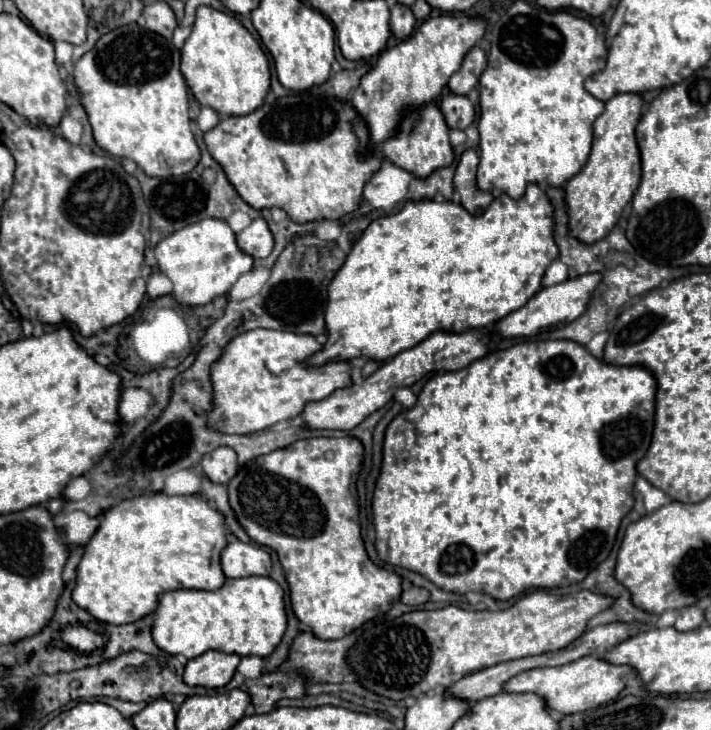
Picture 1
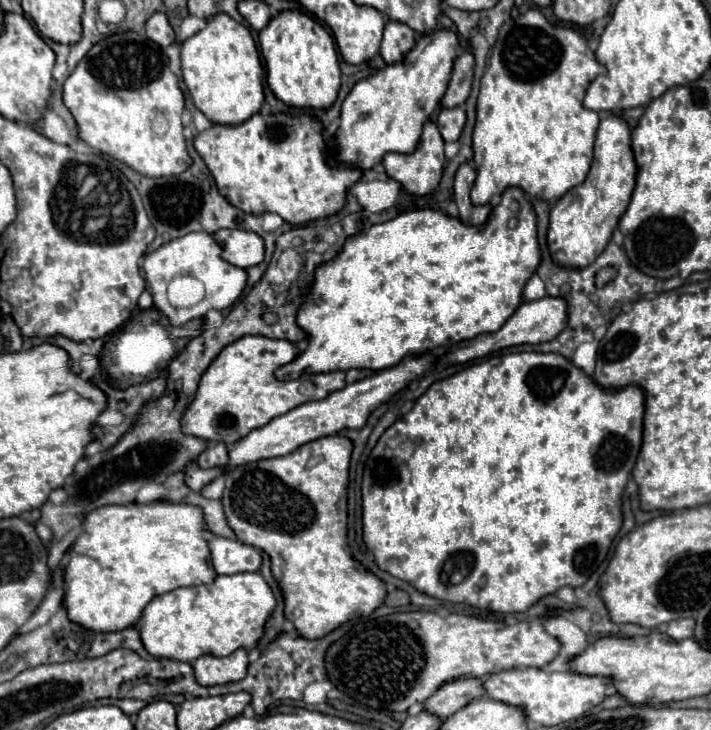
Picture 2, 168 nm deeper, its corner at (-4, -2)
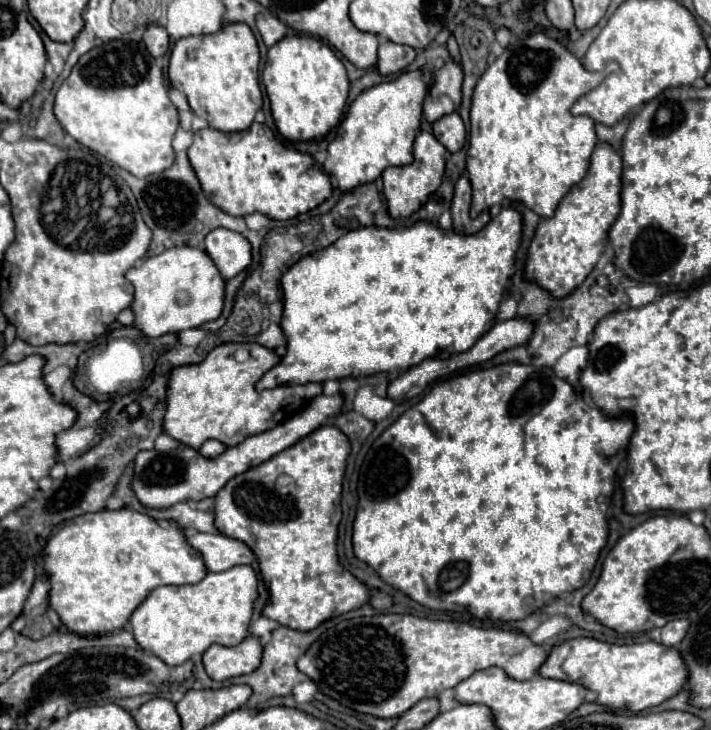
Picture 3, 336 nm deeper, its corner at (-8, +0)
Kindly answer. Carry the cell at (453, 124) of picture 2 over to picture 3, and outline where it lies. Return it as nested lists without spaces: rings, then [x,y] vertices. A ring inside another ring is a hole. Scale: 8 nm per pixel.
[[[457,112],[453,114],[447,114],[443,118],[439,118],[435,124],[433,124],[433,136],[449,150],[449,152],[457,152],[465,146],[465,126],[463,126],[463,120]]]

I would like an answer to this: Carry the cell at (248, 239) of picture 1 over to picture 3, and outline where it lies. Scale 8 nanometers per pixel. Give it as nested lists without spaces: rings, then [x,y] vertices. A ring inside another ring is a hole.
[[[217,228],[209,232],[203,240],[203,250],[225,280],[237,276],[251,264],[251,244],[233,230]]]

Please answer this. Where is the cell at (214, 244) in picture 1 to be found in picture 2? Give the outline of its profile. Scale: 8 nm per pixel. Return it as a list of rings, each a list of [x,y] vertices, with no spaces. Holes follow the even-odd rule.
[[[191,232],[191,234],[185,234],[181,238],[175,238],[167,244],[163,244],[161,248],[157,248],[155,252],[151,252],[147,258],[145,258],[145,264],[143,264],[143,270],[145,270],[145,280],[149,282],[151,290],[153,290],[153,298],[155,298],[155,306],[167,314],[169,322],[173,326],[181,326],[193,318],[199,318],[199,316],[205,316],[207,310],[211,308],[229,308],[243,292],[245,284],[247,284],[247,270],[245,268],[239,268],[239,266],[233,266],[229,264],[225,258],[223,258],[223,248],[221,244],[213,238],[213,234],[207,234],[207,232]],[[179,274],[189,274],[197,280],[201,280],[205,284],[205,298],[191,306],[191,308],[175,308],[169,304],[167,300],[167,286],[169,282],[179,276]]]

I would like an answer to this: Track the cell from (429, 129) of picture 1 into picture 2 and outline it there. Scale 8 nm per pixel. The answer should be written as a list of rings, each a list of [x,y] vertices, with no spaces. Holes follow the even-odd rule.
[[[425,122],[423,126],[423,134],[421,134],[421,140],[415,148],[415,152],[411,154],[401,154],[401,152],[389,152],[385,154],[383,158],[383,166],[385,166],[385,172],[397,180],[409,194],[415,194],[415,196],[425,196],[425,194],[431,194],[439,180],[441,180],[441,172],[443,172],[443,166],[445,166],[445,152],[443,152],[443,138],[439,134],[439,128],[435,122]]]

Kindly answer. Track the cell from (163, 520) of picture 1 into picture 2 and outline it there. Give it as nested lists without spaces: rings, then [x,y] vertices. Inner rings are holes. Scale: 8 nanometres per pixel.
[[[153,502],[153,504],[113,504],[113,506],[105,506],[105,508],[97,508],[93,510],[91,514],[87,514],[85,518],[85,530],[83,534],[75,540],[75,544],[71,546],[71,560],[65,568],[65,584],[67,584],[67,590],[65,590],[65,608],[67,608],[67,614],[73,622],[81,624],[83,628],[89,628],[89,630],[95,630],[95,632],[115,632],[115,630],[125,630],[133,624],[139,622],[141,618],[141,612],[145,610],[145,606],[159,594],[165,594],[165,592],[171,592],[179,586],[199,586],[199,584],[211,584],[215,578],[217,578],[217,572],[213,572],[213,566],[211,566],[211,556],[209,556],[209,544],[207,540],[203,538],[205,530],[207,530],[207,524],[205,524],[205,518],[203,518],[203,510],[199,506],[193,506],[193,504],[185,504],[185,502]]]

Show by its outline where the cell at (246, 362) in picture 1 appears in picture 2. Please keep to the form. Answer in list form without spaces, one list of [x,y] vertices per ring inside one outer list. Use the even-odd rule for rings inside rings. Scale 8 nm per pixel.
[[[243,336],[225,346],[203,374],[197,396],[189,406],[189,412],[181,418],[183,432],[209,442],[231,444],[245,438],[251,430],[263,428],[273,418],[293,410],[295,406],[309,400],[323,400],[333,390],[341,390],[345,386],[345,372],[341,370],[279,382],[275,378],[275,370],[297,356],[299,348],[293,342],[273,340],[267,336]]]

